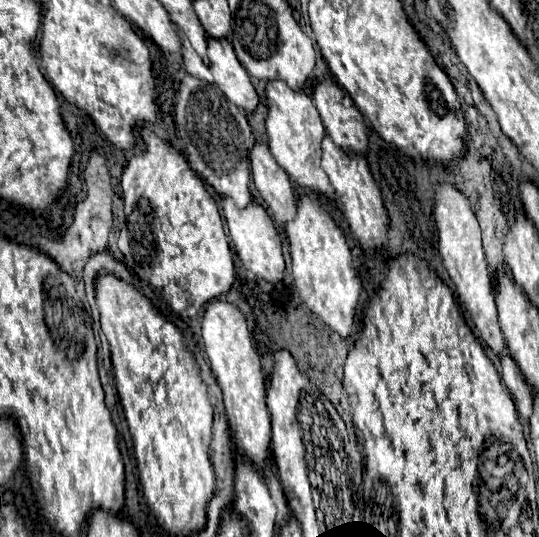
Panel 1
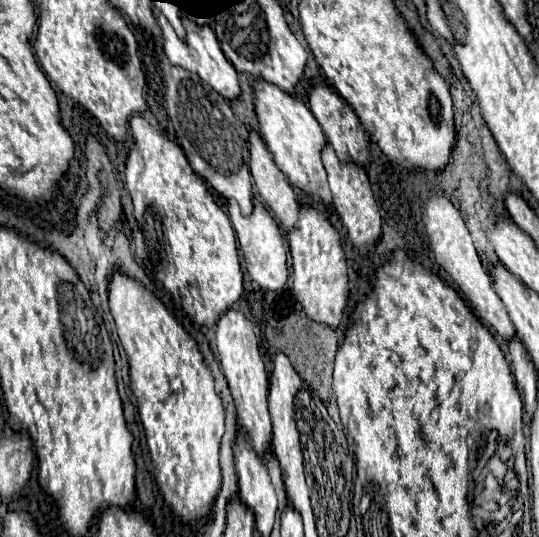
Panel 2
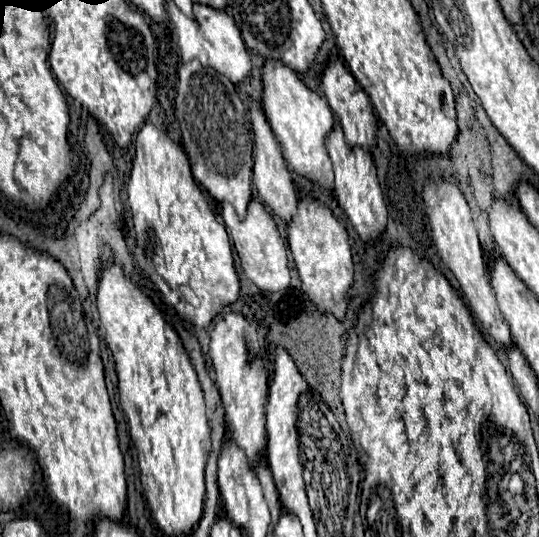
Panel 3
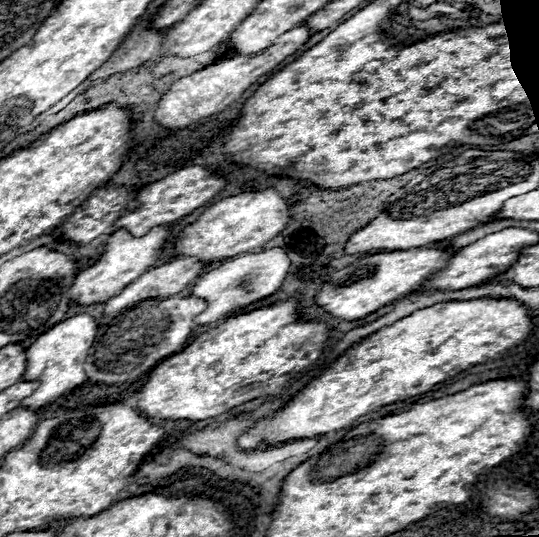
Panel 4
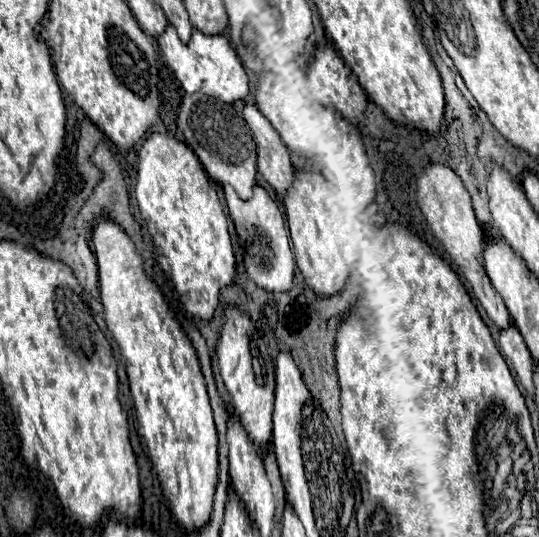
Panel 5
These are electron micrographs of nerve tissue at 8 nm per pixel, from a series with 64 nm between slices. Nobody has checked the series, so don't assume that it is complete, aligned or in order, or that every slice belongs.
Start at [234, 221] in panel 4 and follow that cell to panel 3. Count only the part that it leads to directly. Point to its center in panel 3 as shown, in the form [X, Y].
[322, 254]

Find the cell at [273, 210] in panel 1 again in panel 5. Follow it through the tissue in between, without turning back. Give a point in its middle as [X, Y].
[273, 164]

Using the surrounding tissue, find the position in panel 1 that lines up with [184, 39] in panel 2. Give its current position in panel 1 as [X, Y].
[202, 51]

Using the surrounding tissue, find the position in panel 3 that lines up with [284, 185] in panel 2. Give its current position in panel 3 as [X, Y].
[283, 183]

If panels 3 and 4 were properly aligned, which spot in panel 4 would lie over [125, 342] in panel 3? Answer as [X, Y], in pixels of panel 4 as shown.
[360, 402]

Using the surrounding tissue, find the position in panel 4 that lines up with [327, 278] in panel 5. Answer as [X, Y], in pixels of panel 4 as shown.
[269, 212]

